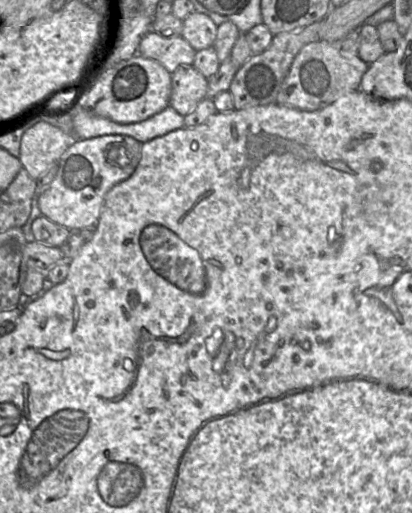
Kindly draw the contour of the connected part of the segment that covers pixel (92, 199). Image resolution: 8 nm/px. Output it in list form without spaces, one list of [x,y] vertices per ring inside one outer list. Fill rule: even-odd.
[[[110,134],[110,135],[97,136],[97,137],[93,137],[93,138],[89,138],[89,139],[74,138],[72,143],[69,145],[69,147],[64,152],[64,154],[61,156],[61,158],[59,159],[59,161],[57,163],[57,165],[58,165],[57,174],[56,174],[55,178],[53,179],[53,181],[43,191],[38,192],[38,206],[39,206],[40,211],[42,212],[42,215],[47,217],[48,219],[50,219],[51,221],[53,221],[57,224],[65,226],[70,231],[80,231],[84,228],[96,225],[98,222],[98,219],[99,219],[102,205],[104,203],[104,198],[105,198],[107,192],[114,185],[128,179],[133,174],[133,172],[135,171],[135,169],[136,169],[136,167],[140,161],[141,147],[142,147],[141,142],[139,142],[135,138],[128,136],[128,135]],[[112,146],[113,146],[113,149],[118,148],[118,146],[124,146],[125,147],[125,149],[123,149],[123,147],[122,147],[121,161],[117,160],[114,157],[114,153],[113,153],[112,149],[111,149],[110,153],[108,152]]]

